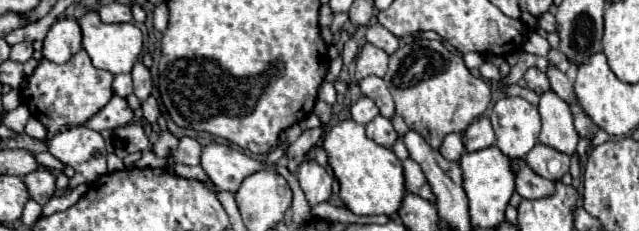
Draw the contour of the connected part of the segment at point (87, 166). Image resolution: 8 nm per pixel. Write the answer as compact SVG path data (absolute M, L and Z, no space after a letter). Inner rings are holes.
M82 125L72 127L46 139L44 145L56 159L76 171L74 179L68 183L66 193L70 193L80 183L94 183L100 175L106 173L106 147L98 131L86 129Z

